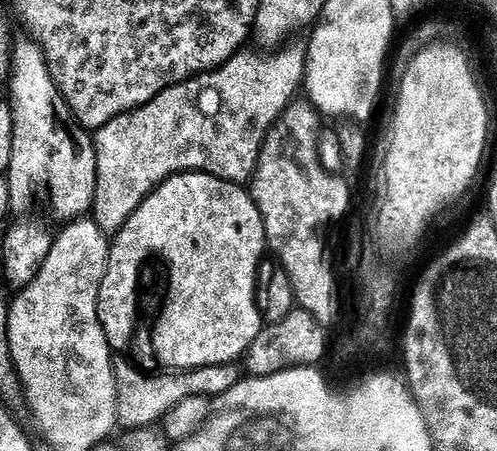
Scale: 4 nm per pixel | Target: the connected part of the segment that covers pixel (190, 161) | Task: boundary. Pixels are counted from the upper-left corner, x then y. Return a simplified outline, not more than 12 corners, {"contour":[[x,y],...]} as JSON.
{"contour":[[305,48],[235,52],[93,132],[92,218],[173,175],[245,184]]}

